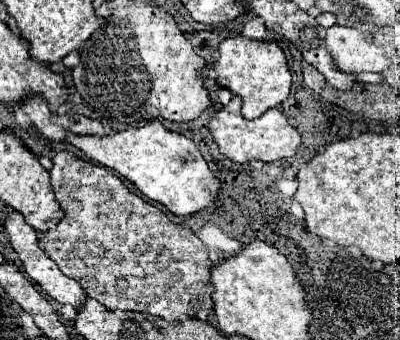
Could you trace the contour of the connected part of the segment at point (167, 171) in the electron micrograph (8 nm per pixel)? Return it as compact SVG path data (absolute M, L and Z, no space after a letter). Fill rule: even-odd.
M148 121L142 127L124 129L106 137L68 133L68 141L86 153L88 159L116 171L120 177L136 185L136 189L148 199L158 201L178 217L190 217L194 213L220 207L220 181L214 179L194 141L168 131L160 121Z

